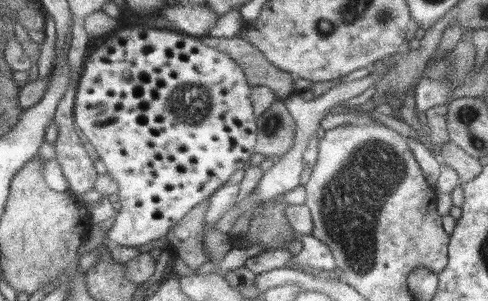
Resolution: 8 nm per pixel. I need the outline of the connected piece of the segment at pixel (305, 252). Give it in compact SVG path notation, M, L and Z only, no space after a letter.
M294 231L293 237L299 239L303 244L302 250L292 257L293 268L298 265L314 267L317 269L328 269L333 271L337 264L329 246L324 242L314 238L312 235L300 234Z

